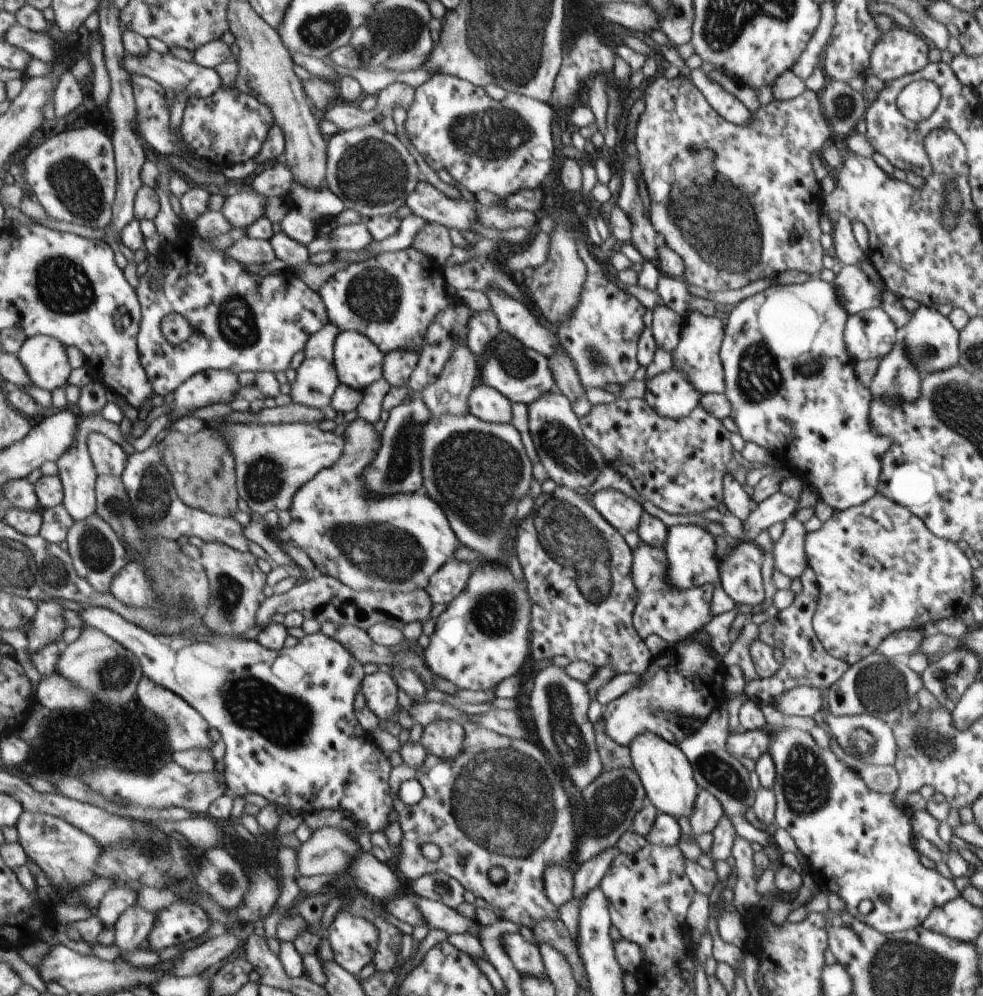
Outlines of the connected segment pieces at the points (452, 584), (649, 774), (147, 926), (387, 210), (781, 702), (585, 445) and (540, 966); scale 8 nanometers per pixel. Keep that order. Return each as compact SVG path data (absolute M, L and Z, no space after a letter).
M452 558L430 579L425 592L433 605L447 606L466 589L470 576L470 566Z
M645 731L639 737L635 737L628 748L632 768L645 789L647 802L676 819L681 816L689 818L698 800L700 789L695 782L694 768L687 756L674 743L659 738L652 731Z
M134 904L124 911L116 923L115 946L124 952L135 952L149 940L156 926L157 916L144 906Z
M378 122L369 126L340 131L329 141L329 174L327 182L331 190L340 196L346 207L360 212L364 218L391 215L405 204L405 199L422 179L418 166L407 148L394 133L387 132Z
M800 686L780 696L774 707L789 716L798 716L798 718L816 717L816 712L822 709L822 695L823 690L818 687Z
M555 389L527 406L532 442L549 478L566 489L590 486L607 465L602 454L584 437L582 421L575 416L567 396Z
M505 933L501 944L518 973L548 977L537 944L530 944L519 933Z

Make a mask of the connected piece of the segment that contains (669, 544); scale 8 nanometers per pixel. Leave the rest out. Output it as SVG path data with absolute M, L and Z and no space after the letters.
M690 525L674 526L668 529L663 548L667 556L667 584L674 591L688 591L695 587L713 584L710 615L715 617L736 607L734 601L724 592L720 582L719 560L715 558L715 537L706 530Z

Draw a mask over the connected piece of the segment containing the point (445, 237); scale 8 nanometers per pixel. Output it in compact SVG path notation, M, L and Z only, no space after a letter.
M427 222L426 226L416 234L412 247L422 251L428 257L438 259L442 263L446 262L455 246L446 226Z

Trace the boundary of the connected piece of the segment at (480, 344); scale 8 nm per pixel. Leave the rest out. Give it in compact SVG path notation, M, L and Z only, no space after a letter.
M474 311L467 323L465 342L468 349L477 356L482 353L499 332L498 320L491 311Z

